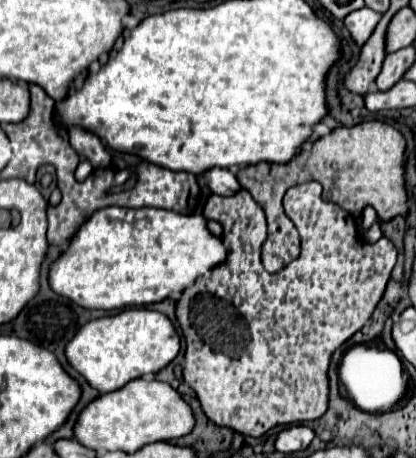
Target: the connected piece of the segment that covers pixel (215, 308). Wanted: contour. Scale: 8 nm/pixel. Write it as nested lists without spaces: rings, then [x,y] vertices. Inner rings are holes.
[[[304,182],[304,184],[298,184],[294,188],[290,188],[284,196],[284,210],[288,214],[288,218],[296,224],[298,232],[300,232],[300,238],[302,238],[302,252],[300,256],[290,264],[286,266],[284,270],[276,272],[274,276],[270,272],[264,270],[262,266],[262,260],[260,260],[260,252],[262,252],[262,246],[266,242],[266,214],[262,210],[262,206],[250,196],[250,192],[246,190],[240,190],[238,194],[234,196],[216,196],[212,194],[204,206],[204,216],[210,218],[210,220],[216,220],[224,226],[224,242],[228,244],[228,260],[224,264],[220,264],[218,268],[214,268],[206,278],[202,278],[200,282],[192,284],[190,288],[184,290],[182,298],[178,300],[178,308],[176,308],[176,318],[178,318],[178,324],[182,328],[182,334],[186,338],[186,360],[184,360],[184,380],[196,390],[196,396],[202,404],[202,410],[204,414],[218,426],[226,426],[226,428],[232,428],[236,430],[238,434],[244,434],[244,436],[254,436],[254,438],[260,438],[264,436],[268,430],[272,430],[274,426],[278,424],[296,424],[296,422],[310,422],[310,420],[316,420],[320,416],[324,416],[326,408],[328,408],[328,392],[330,392],[330,386],[328,386],[328,368],[330,368],[330,360],[332,360],[332,354],[348,340],[352,338],[372,316],[374,308],[378,306],[380,298],[384,296],[384,290],[386,290],[386,284],[390,280],[390,274],[392,274],[392,268],[396,264],[396,258],[398,258],[398,250],[394,248],[394,244],[390,240],[386,240],[384,236],[376,242],[376,244],[370,244],[366,242],[360,232],[356,230],[356,220],[346,214],[342,208],[338,208],[336,204],[332,202],[324,202],[322,200],[322,186],[318,182]],[[246,380],[252,380],[252,386],[248,390],[244,390],[244,384]]]

